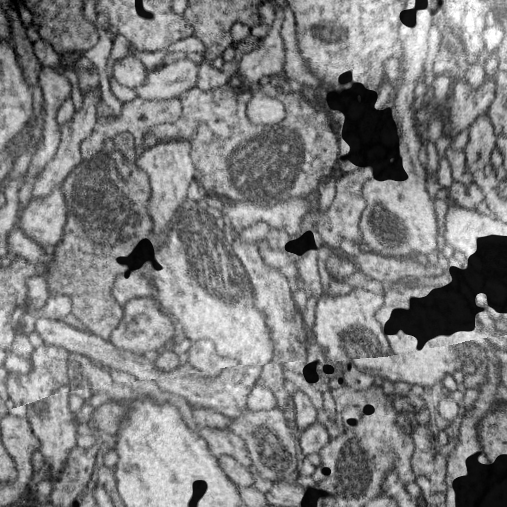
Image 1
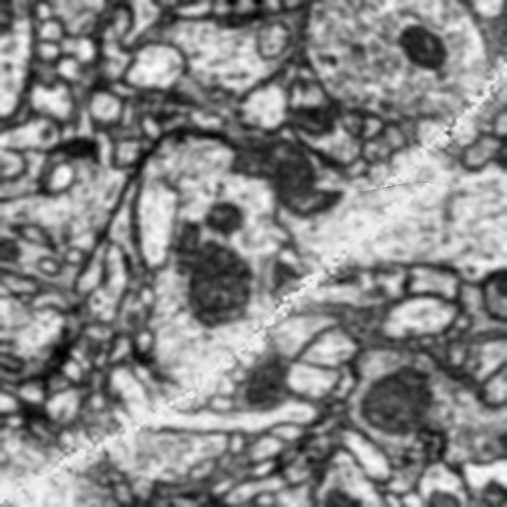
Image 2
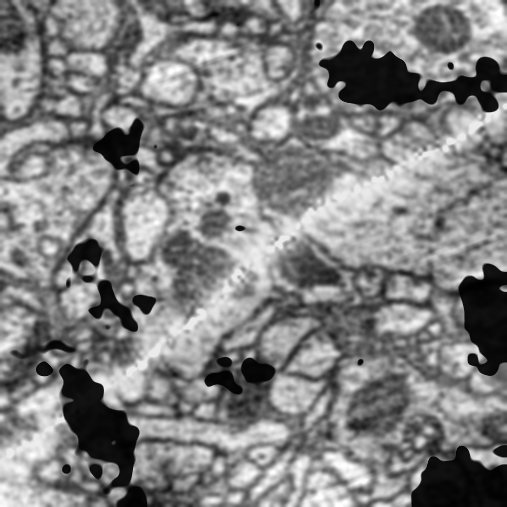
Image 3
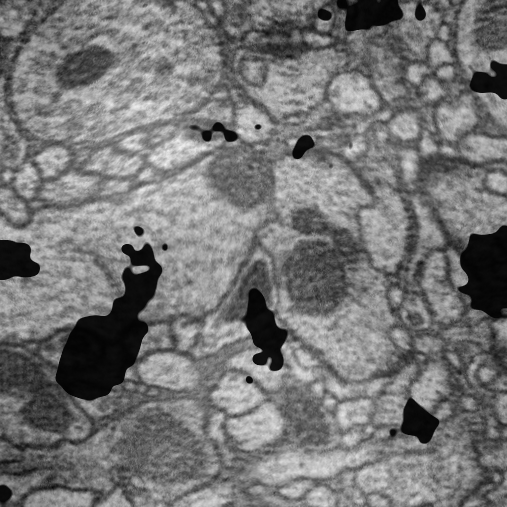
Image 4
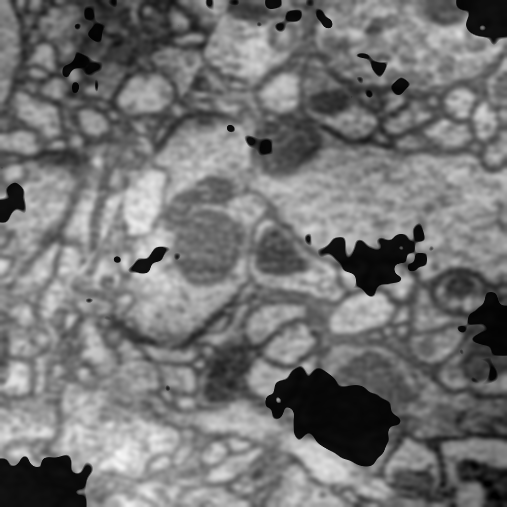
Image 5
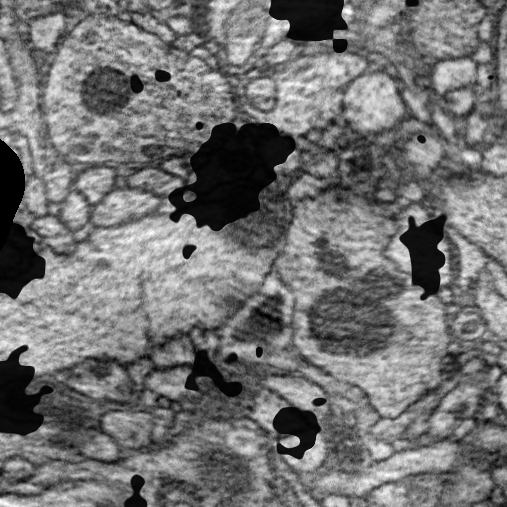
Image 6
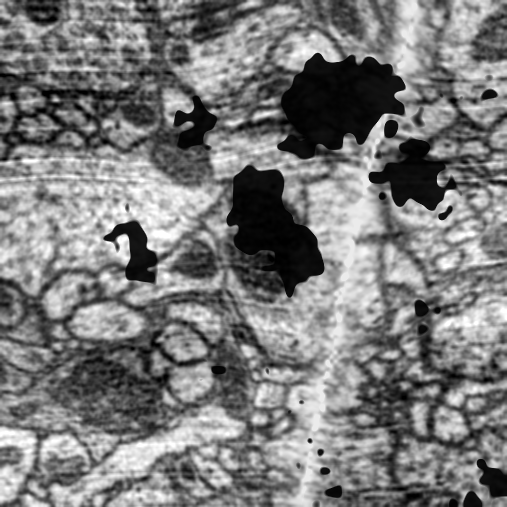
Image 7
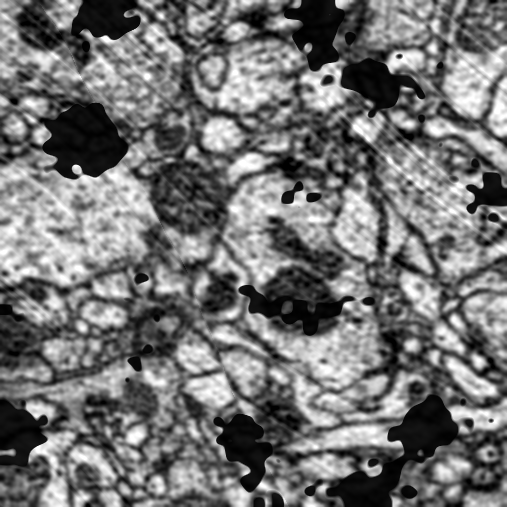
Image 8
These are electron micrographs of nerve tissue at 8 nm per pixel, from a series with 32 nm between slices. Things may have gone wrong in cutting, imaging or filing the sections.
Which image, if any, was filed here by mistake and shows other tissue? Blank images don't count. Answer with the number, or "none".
1

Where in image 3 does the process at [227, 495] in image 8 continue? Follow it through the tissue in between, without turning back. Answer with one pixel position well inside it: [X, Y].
[275, 500]

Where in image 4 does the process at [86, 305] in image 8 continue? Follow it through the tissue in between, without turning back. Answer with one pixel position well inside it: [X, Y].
[169, 371]

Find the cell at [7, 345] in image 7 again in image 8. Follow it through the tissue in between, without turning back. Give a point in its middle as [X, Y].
[62, 355]

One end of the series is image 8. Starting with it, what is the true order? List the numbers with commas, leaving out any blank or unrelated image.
8, 6, 3, 2, 4, 5, 7

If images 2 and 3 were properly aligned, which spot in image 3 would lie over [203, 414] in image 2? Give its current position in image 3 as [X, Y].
[189, 422]

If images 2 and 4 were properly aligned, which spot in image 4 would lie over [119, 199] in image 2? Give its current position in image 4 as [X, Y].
[432, 214]

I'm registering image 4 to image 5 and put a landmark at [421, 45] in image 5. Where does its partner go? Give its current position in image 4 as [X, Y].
[107, 97]

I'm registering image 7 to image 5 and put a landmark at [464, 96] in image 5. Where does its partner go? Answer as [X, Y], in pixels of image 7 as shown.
[23, 92]

